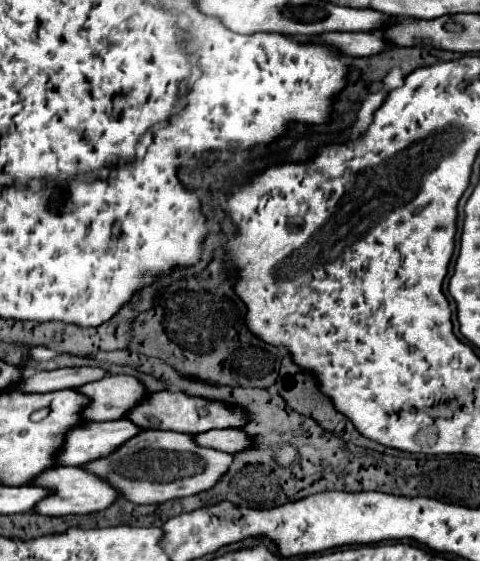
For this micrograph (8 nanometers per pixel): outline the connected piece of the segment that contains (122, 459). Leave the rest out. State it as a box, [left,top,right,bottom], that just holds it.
[84,431,230,505]

